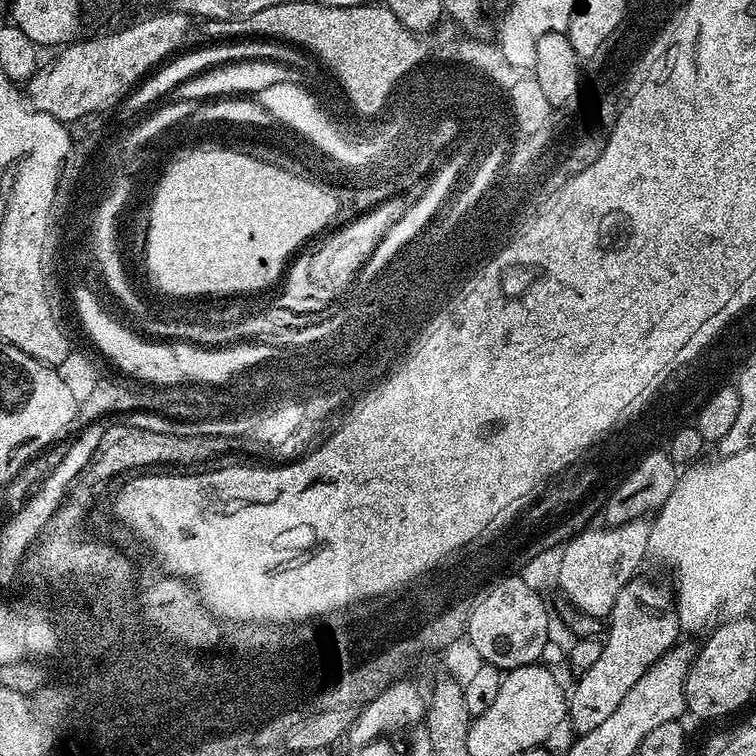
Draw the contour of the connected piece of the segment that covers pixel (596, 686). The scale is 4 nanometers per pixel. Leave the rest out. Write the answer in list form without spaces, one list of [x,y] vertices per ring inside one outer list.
[[[634,578],[618,594],[618,602],[611,616],[606,620],[606,635],[603,637],[604,649],[602,658],[590,666],[590,670],[579,673],[576,689],[571,689],[568,700],[567,719],[572,720],[577,733],[594,730],[614,710],[618,710],[618,702],[626,698],[630,686],[662,658],[662,654],[675,648],[682,636],[680,619],[676,613],[674,596],[671,591],[659,588],[648,580]]]

